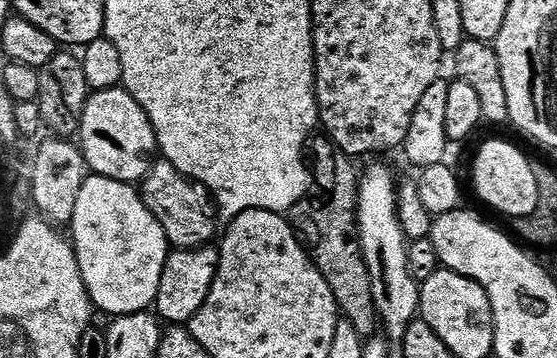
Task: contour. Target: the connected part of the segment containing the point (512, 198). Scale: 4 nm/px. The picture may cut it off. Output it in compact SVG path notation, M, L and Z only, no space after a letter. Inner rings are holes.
M494 138L478 150L474 158L474 190L486 206L491 206L498 214L507 214L511 220L526 218L536 212L538 189L534 162L526 159L526 154L518 146Z

